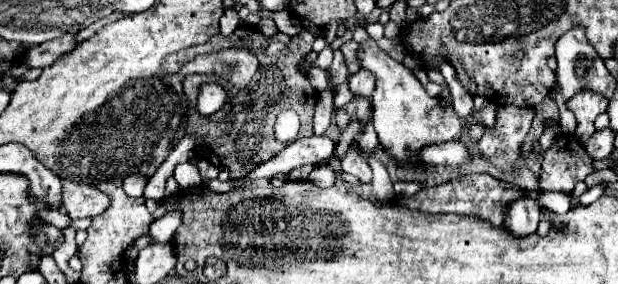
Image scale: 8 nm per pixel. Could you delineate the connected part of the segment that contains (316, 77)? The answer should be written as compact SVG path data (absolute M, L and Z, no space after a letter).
M311 68L308 71L308 75L311 76L309 77L309 81L312 84L312 87L317 91L317 92L322 92L325 90L325 88L328 85L328 79L327 79L327 74L325 69L321 68Z

